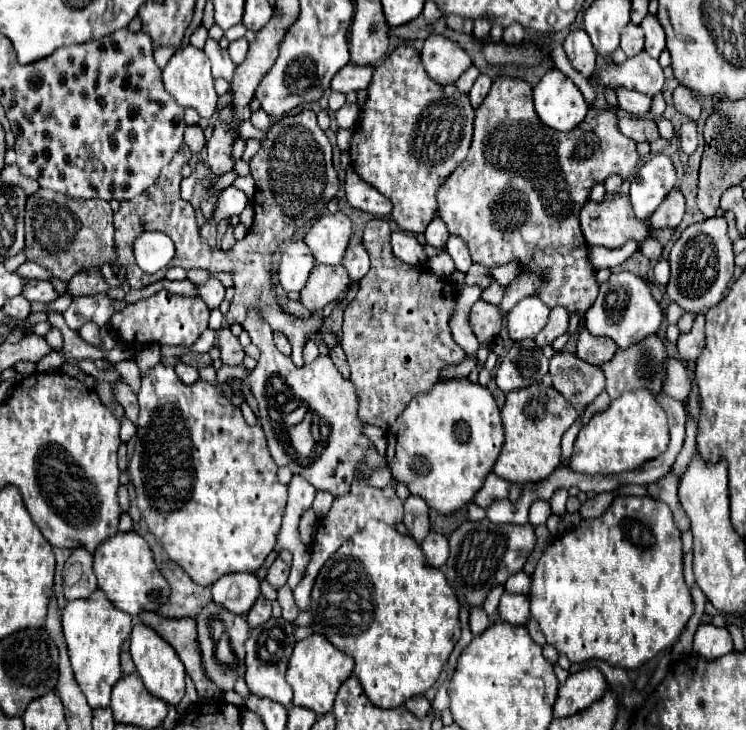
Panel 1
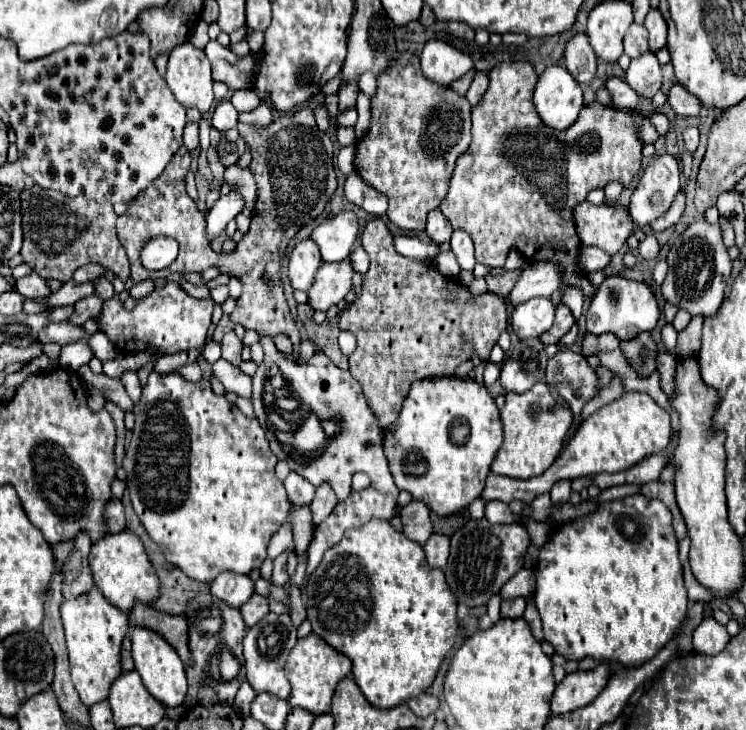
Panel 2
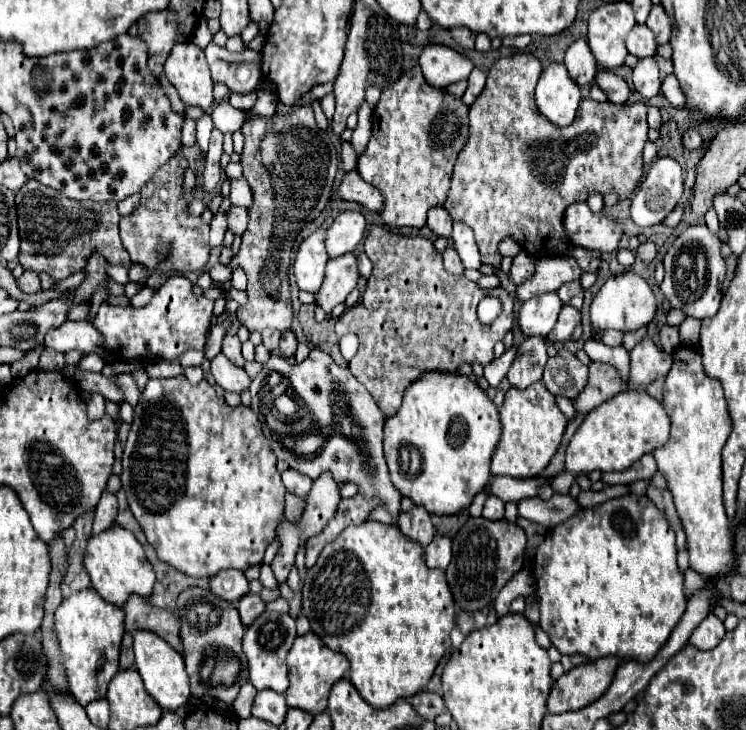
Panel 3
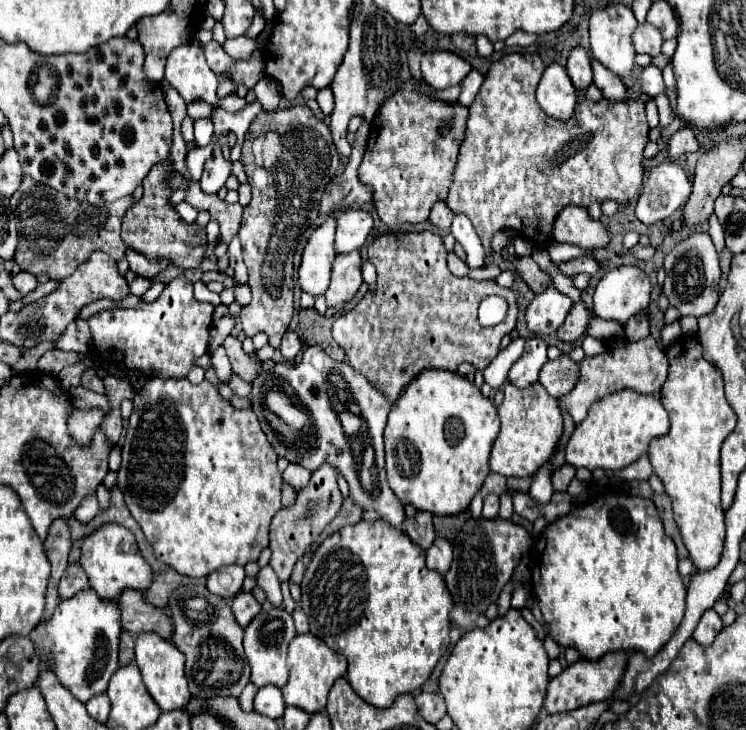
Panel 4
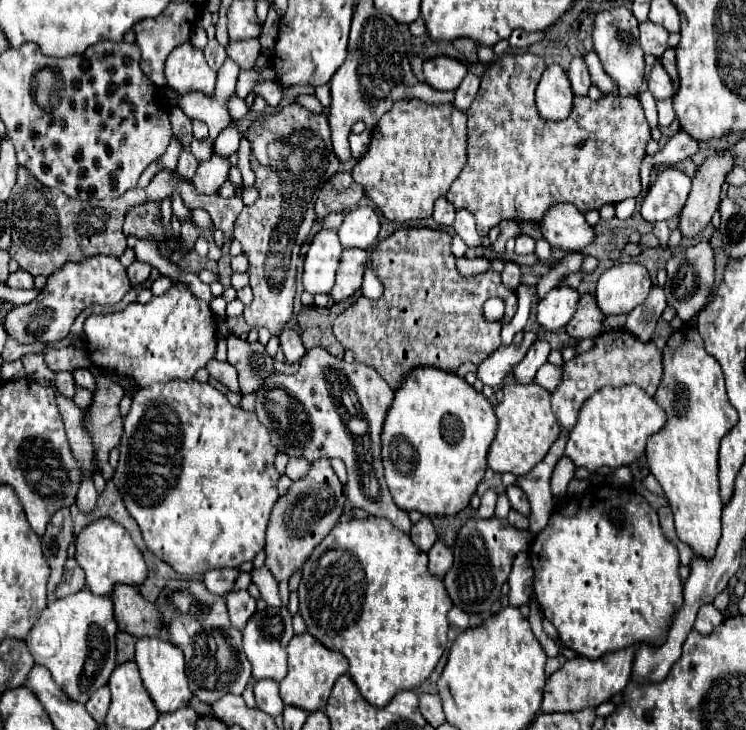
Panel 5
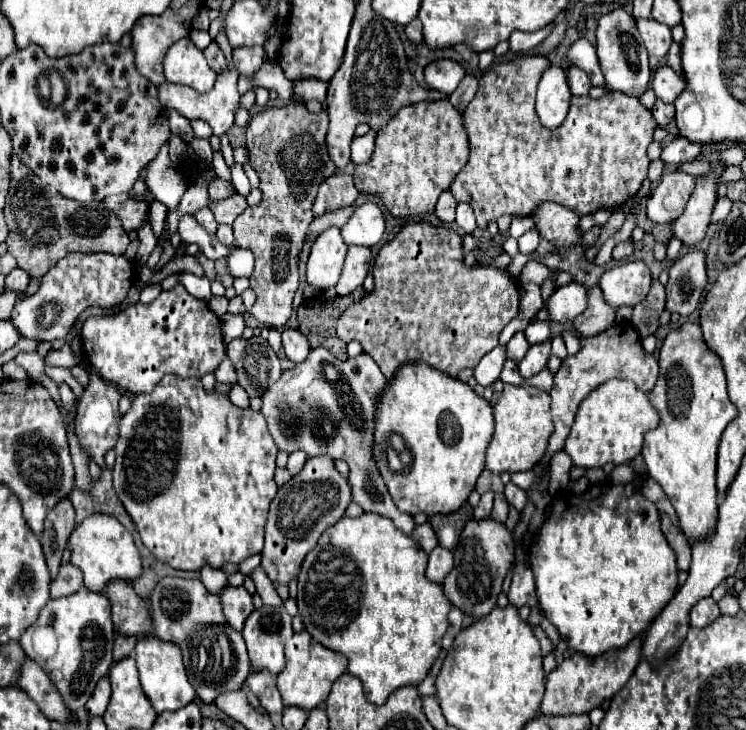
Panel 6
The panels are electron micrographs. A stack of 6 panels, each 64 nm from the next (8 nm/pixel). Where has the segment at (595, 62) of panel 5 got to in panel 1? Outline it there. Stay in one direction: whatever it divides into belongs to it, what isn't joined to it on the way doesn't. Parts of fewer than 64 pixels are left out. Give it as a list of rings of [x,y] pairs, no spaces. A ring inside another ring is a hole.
[[[628,90],[618,92],[618,102],[620,102],[620,108],[632,116],[644,116],[652,106],[650,96],[644,96],[640,92],[628,92]]]

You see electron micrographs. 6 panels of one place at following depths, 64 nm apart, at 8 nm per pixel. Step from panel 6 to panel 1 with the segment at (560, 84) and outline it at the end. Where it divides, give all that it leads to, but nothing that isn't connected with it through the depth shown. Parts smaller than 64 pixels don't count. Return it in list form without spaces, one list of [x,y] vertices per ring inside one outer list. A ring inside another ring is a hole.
[[[550,68],[534,88],[534,108],[538,118],[558,132],[570,132],[588,112],[578,86],[558,68]]]

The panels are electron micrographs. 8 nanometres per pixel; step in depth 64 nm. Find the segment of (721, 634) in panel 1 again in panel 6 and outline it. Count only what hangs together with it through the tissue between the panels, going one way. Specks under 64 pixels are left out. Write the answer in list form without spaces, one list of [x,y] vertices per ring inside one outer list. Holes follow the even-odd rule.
[[[704,598],[704,600],[700,600],[700,602],[692,608],[690,626],[706,628],[706,626],[710,626],[718,616],[720,616],[718,604],[716,604],[712,598]]]

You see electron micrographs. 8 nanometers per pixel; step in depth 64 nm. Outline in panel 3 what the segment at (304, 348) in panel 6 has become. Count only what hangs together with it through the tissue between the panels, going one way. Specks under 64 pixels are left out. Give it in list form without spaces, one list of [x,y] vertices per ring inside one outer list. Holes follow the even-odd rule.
[[[284,332],[280,336],[280,352],[284,358],[292,358],[296,352],[296,346],[298,346],[298,342],[296,342],[294,332]]]

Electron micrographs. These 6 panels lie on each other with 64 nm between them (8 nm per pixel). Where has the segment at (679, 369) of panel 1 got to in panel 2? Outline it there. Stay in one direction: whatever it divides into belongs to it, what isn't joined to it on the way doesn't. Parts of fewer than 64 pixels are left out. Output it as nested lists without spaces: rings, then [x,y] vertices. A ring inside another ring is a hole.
[[[658,352],[658,372],[660,372],[660,386],[666,390],[668,396],[674,396],[676,394],[676,384],[674,384],[674,378],[676,378],[676,366],[678,366],[678,360],[676,356],[668,354],[668,352]]]

